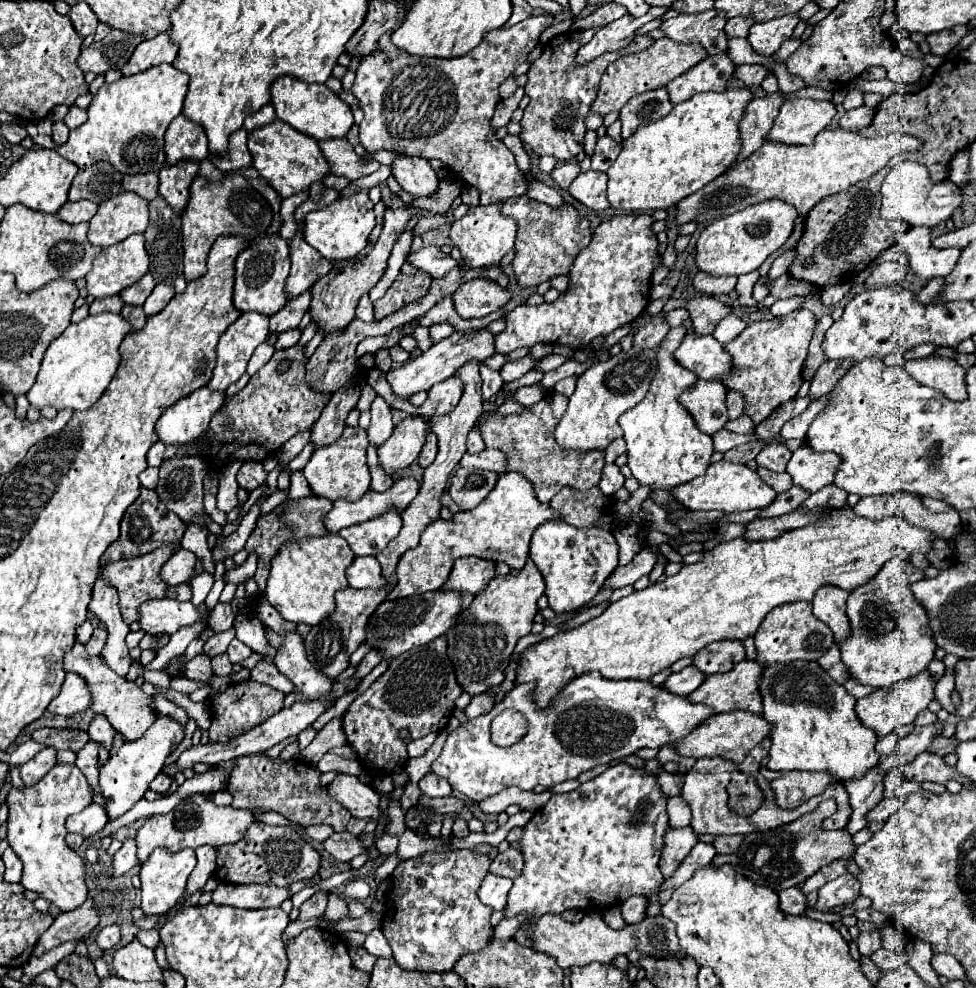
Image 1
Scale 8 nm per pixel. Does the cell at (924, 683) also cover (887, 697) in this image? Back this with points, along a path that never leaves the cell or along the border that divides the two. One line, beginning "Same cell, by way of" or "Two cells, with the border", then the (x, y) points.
Same cell, by way of (906, 695)

